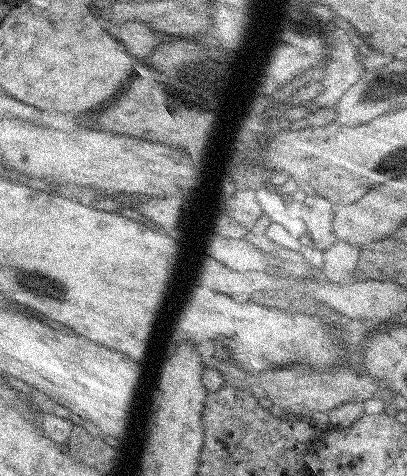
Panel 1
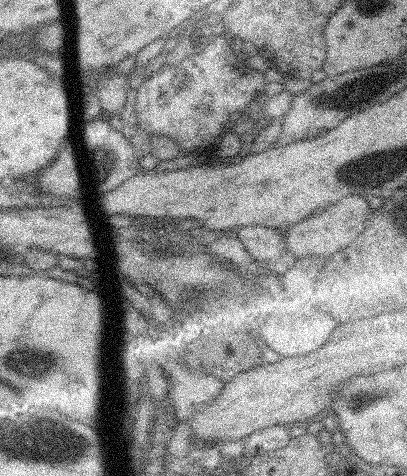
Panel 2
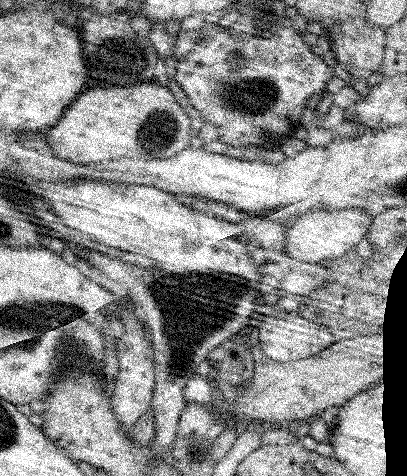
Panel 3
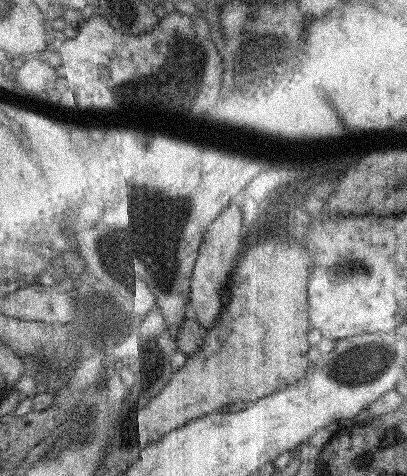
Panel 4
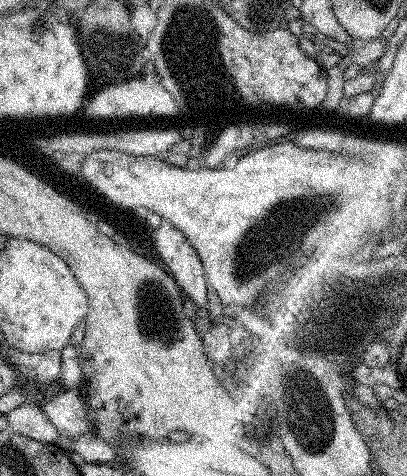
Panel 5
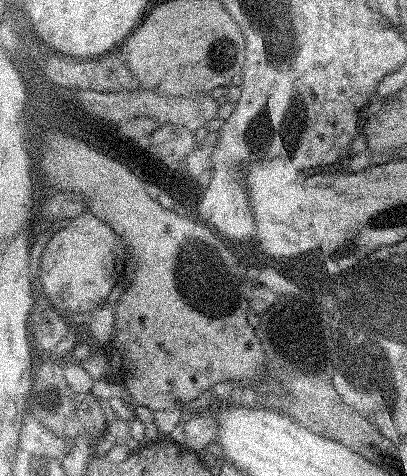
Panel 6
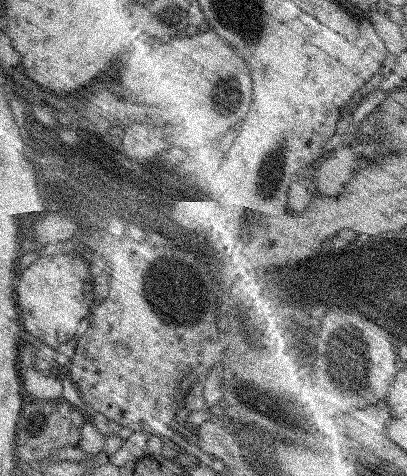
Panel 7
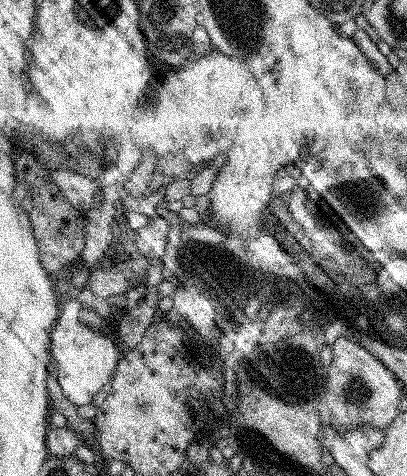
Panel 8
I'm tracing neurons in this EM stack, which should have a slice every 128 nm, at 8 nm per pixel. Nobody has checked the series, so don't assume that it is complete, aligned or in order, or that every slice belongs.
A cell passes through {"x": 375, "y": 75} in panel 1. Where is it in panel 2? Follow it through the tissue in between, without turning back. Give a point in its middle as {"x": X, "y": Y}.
{"x": 328, "y": 103}

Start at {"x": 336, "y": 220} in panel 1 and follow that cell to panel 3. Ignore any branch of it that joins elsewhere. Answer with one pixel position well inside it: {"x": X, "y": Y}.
{"x": 321, "y": 234}

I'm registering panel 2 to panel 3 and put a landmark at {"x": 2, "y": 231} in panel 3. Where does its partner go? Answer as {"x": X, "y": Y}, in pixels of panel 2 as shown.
{"x": 24, "y": 274}

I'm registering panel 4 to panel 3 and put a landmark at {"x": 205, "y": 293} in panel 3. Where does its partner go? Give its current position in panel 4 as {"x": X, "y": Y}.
{"x": 149, "y": 207}

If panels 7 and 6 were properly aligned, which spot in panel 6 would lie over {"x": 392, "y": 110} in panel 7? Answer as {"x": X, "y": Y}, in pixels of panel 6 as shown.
{"x": 406, "y": 120}

